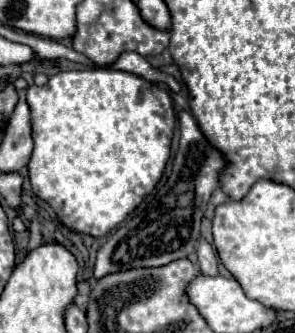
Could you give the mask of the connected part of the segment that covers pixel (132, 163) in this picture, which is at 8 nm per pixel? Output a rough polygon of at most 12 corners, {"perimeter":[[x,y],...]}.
{"perimeter":[[115,69],[27,89],[29,179],[115,229],[161,179],[173,101]]}

